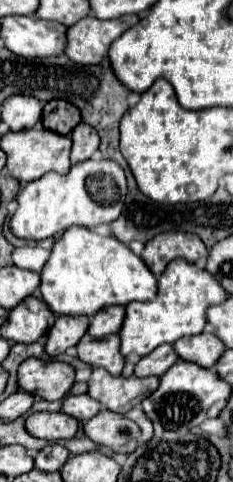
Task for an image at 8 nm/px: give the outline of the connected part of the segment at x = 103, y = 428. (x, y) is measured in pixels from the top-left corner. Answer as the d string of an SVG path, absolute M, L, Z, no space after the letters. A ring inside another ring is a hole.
M137 406L127 414L115 414L111 410L101 410L83 426L85 434L113 452L133 452L137 446L149 442L153 436L153 424L145 412Z

